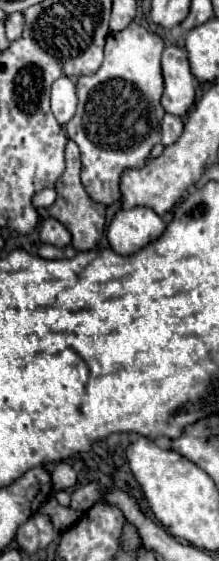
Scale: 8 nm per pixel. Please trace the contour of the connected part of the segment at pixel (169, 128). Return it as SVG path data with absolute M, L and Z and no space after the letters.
M166 113L164 121L162 121L162 145L174 143L180 137L182 127L184 127L184 123L182 123L182 119L178 115Z

